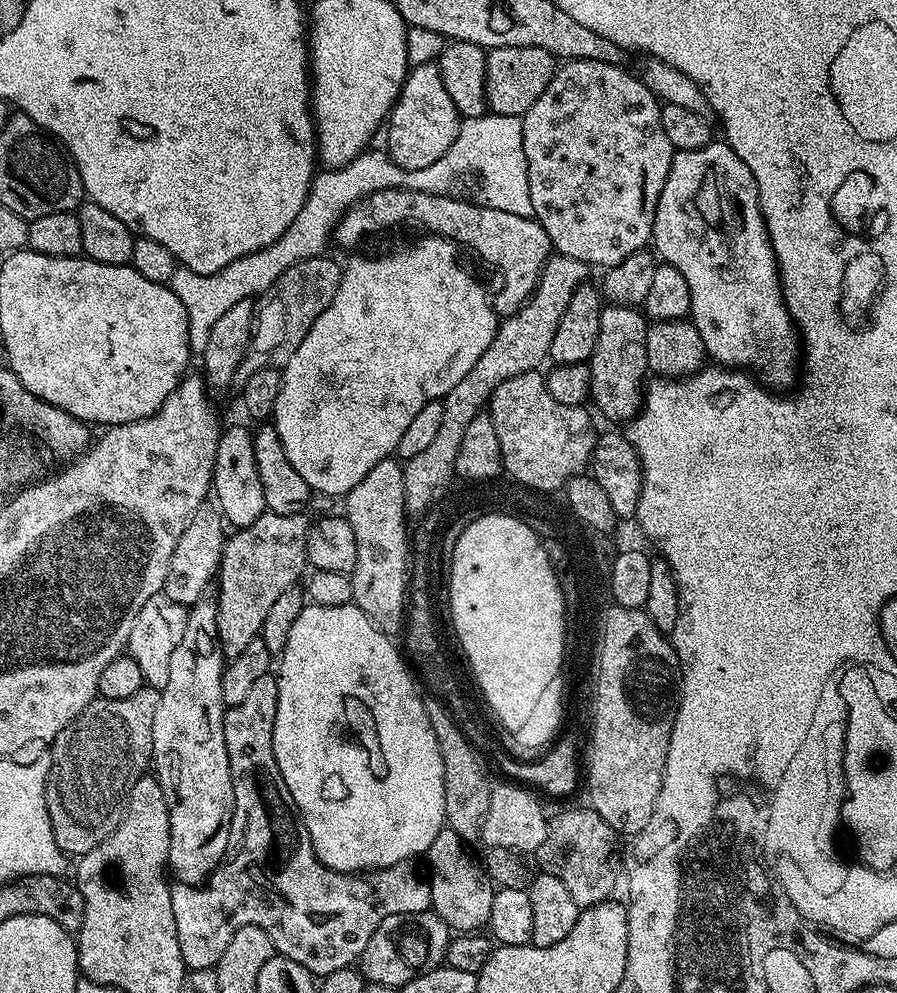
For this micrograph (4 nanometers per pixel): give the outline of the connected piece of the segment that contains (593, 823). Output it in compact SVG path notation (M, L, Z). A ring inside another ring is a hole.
M572 808L561 816L552 816L548 826L548 837L538 853L540 868L554 874L554 878L566 882L570 898L582 910L601 904L613 895L612 884L616 876L612 873L612 843L618 840L617 833L598 813L584 808Z

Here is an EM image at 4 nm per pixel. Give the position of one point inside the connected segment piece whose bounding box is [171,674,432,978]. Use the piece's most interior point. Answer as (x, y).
(321, 918)

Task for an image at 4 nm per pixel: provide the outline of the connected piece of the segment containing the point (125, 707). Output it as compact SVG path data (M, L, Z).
M147 686L138 690L138 694L130 694L130 698L110 698L109 700L97 698L91 700L86 706L86 710L82 710L82 714L78 714L78 718L73 720L71 724L65 726L62 734L58 734L50 745L50 767L48 770L48 789L46 790L46 806L50 814L50 822L54 830L54 838L58 842L58 846L69 857L79 858L84 856L90 850L94 850L94 846L98 846L98 842L102 842L106 838L110 838L110 834L114 834L114 830L122 822L124 813L128 806L128 796L132 792L134 782L138 782L148 771L152 762L152 739L154 738L154 713L158 711L160 705L160 694L157 689Z

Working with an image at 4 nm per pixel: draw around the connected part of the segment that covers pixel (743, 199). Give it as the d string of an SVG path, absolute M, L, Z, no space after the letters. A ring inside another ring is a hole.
M713 142L702 146L698 150L686 150L685 152L676 152L673 155L670 174L666 174L666 186L662 186L662 194L658 198L650 244L654 249L655 255L663 263L674 266L686 278L686 286L690 286L690 306L692 307L690 319L692 325L696 327L698 334L702 338L705 353L711 359L713 356L716 359L713 361L717 365L737 370L747 370L749 373L759 377L772 390L788 390L797 383L796 363L802 360L802 341L797 326L792 321L792 316L788 313L787 306L784 305L784 289L780 286L780 269L776 266L776 255L772 249L772 239L768 236L768 227L758 202L758 186L754 182L754 174L750 174L750 166L746 166L746 162L742 162L742 158L738 158L738 154L734 154L734 150L728 143Z

